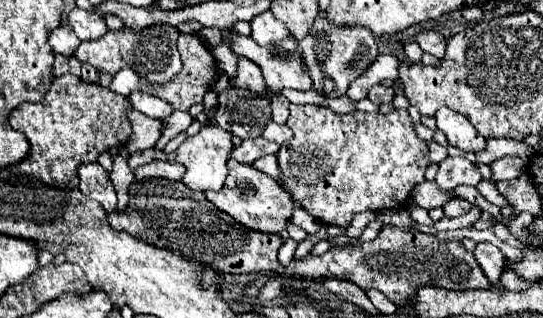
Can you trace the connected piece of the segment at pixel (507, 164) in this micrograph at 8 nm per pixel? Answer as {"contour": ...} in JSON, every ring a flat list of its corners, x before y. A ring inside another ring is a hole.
{"contour":[[503,156,503,158,499,158,499,160,495,160,491,164,493,182,519,178,525,172,525,168,527,168,527,164,525,164,523,158,519,158,519,156]]}

